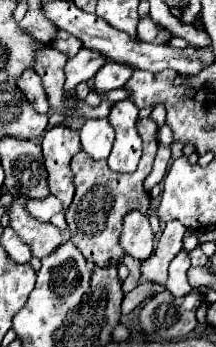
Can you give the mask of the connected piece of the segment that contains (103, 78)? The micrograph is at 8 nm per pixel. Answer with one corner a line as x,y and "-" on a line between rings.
106,63
100,69
100,73
96,77
92,77
90,87
96,93
106,93
106,91
112,91
112,89
124,87
126,79
132,75
132,71
134,69
130,69
128,65
122,65
122,63

